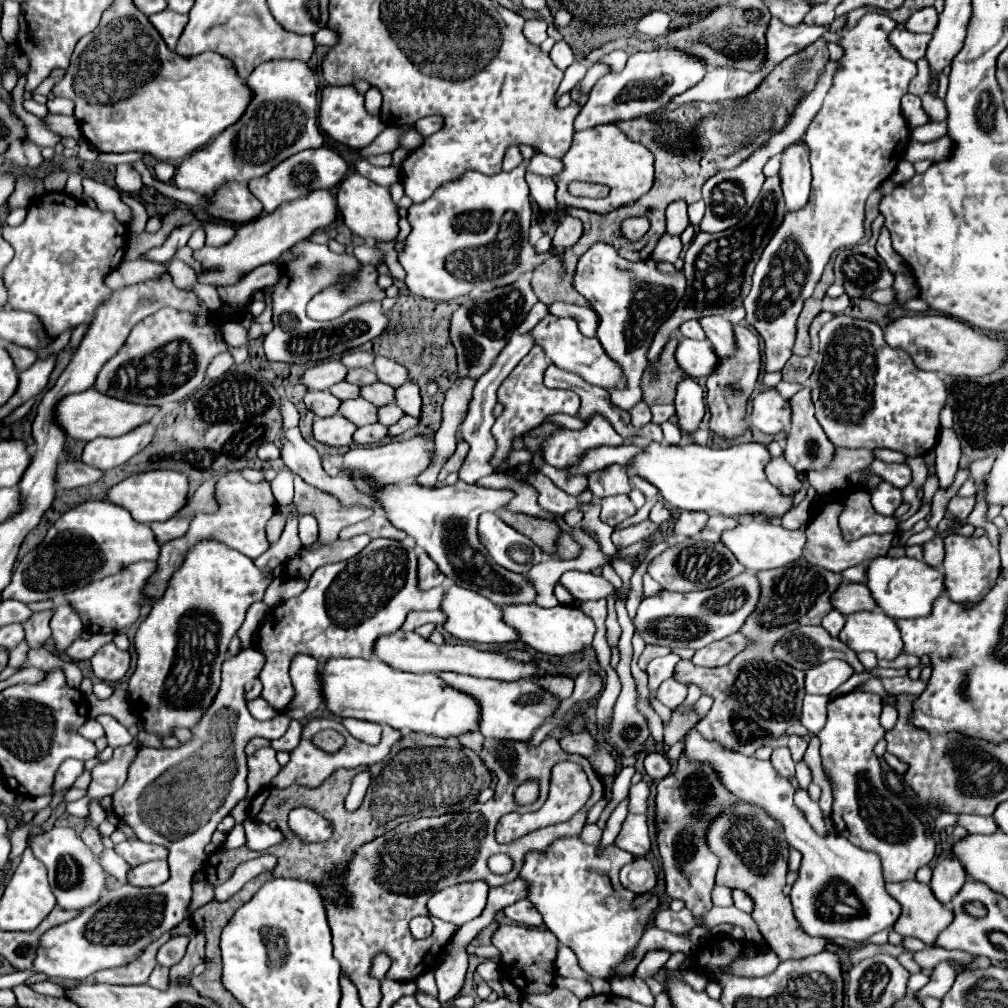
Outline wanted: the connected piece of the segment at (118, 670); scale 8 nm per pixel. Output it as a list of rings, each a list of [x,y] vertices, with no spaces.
[[[114,642],[104,644],[94,656],[92,656],[92,670],[100,680],[106,682],[118,682],[126,670],[130,668],[130,654],[122,652],[114,646]]]

